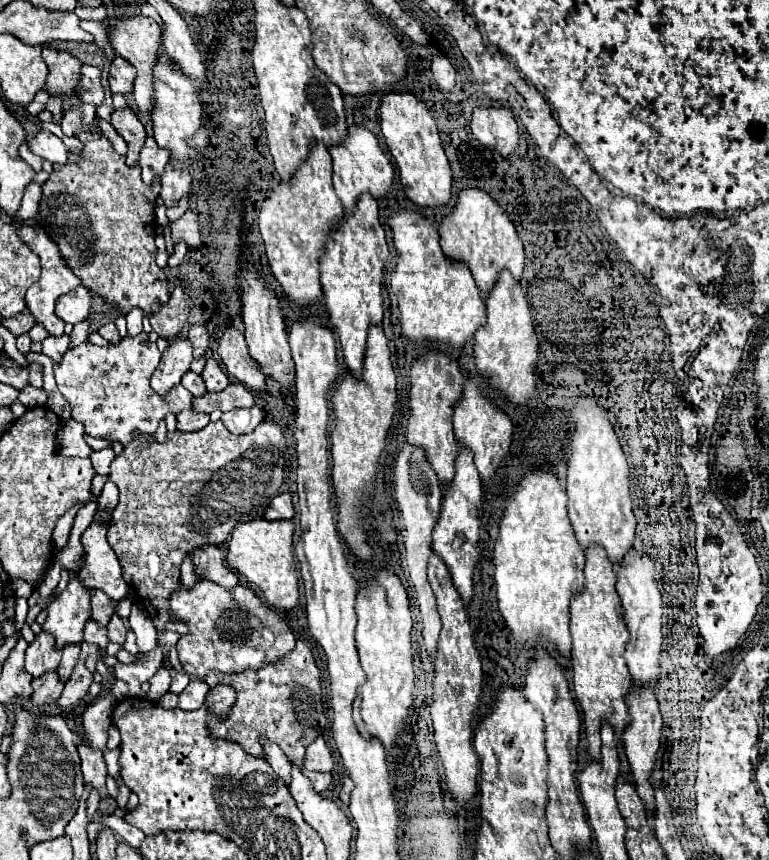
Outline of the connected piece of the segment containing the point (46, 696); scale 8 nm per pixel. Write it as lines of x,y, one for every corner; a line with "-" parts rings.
56,672
44,674
42,678
32,680
32,696
30,700
34,706
44,706
44,704
56,704
60,694
62,694
64,684
58,680

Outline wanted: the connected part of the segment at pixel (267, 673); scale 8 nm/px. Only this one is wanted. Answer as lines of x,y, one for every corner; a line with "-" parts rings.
296,640
294,650
280,656
276,662
258,668
244,670
240,674
214,674
210,672
204,682
208,688
218,684
232,686
236,690
236,702
226,714
226,718
218,718
216,714
208,714
208,732
212,738
224,738
240,744
248,754
264,758
264,746
260,738
268,738
278,744
290,764
302,768
306,748
316,740
318,734
326,728
326,714
322,702
320,688
320,670
314,662
312,652
302,640

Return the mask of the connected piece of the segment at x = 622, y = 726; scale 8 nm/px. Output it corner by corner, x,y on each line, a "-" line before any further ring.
600,546
586,554
586,588
570,604
570,632
572,632
572,670
574,670
574,692
584,712
588,752
592,760
600,758
600,728
602,724
614,726
614,732
622,736
630,724
626,708
626,694
632,688
632,678
624,660
624,646
630,638
622,618
622,606
616,592
616,574

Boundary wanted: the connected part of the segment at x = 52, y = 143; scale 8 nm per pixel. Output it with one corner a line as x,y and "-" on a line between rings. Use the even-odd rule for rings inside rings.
40,130
28,146
34,154
42,156
50,164
66,164
68,162
68,150
66,150
64,142
58,136
54,136
52,132

